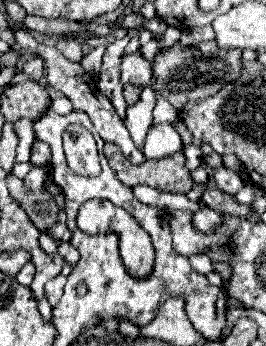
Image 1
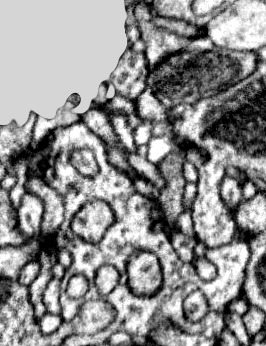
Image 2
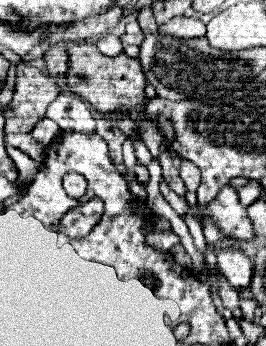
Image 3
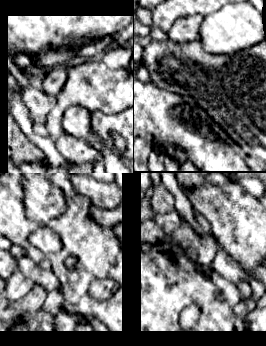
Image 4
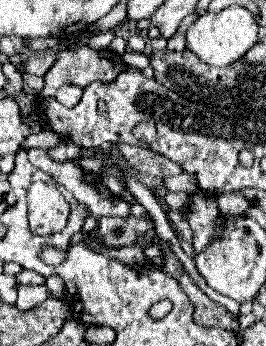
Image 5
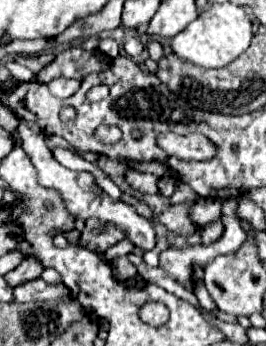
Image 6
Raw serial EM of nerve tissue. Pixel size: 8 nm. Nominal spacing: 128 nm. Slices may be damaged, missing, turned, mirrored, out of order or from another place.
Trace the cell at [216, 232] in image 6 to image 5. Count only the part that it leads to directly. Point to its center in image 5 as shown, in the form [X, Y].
[203, 216]

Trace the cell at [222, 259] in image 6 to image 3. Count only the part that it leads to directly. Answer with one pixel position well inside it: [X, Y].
[231, 218]

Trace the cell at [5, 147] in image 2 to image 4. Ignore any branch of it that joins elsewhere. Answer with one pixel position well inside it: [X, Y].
[39, 103]

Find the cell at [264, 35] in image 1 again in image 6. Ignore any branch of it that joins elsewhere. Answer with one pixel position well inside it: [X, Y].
[217, 37]

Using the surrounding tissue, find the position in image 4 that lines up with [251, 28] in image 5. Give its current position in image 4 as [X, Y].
[251, 25]

